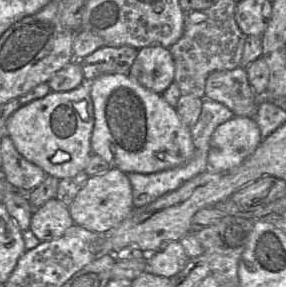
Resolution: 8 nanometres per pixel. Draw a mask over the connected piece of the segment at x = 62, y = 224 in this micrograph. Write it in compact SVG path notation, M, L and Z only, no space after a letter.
M53 198L33 211L29 230L45 242L62 237L73 225L68 207Z

